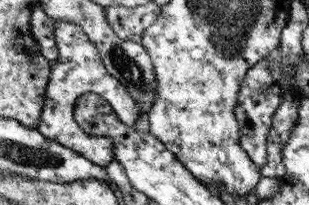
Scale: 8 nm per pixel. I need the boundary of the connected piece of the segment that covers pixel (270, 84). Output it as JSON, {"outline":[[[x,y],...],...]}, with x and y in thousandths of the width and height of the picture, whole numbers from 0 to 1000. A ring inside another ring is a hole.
{"outline":[[[845,293],[793,366],[790,415],[777,444],[777,493],[764,522],[764,566],[780,615],[780,712],[841,820],[858,800],[864,771],[864,673],[887,546],[900,517],[916,507],[913,478],[906,429],[877,361],[867,293]]]}

